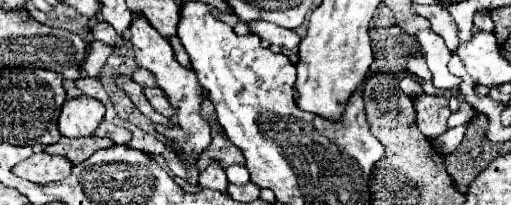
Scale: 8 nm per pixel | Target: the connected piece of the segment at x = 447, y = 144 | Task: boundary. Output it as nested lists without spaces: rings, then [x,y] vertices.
[[[458,125],[458,127],[454,127],[454,129],[448,129],[448,131],[444,133],[444,137],[438,137],[436,141],[432,141],[432,145],[434,145],[436,151],[442,153],[442,155],[452,153],[452,151],[460,145],[464,133],[466,133],[466,125]]]

